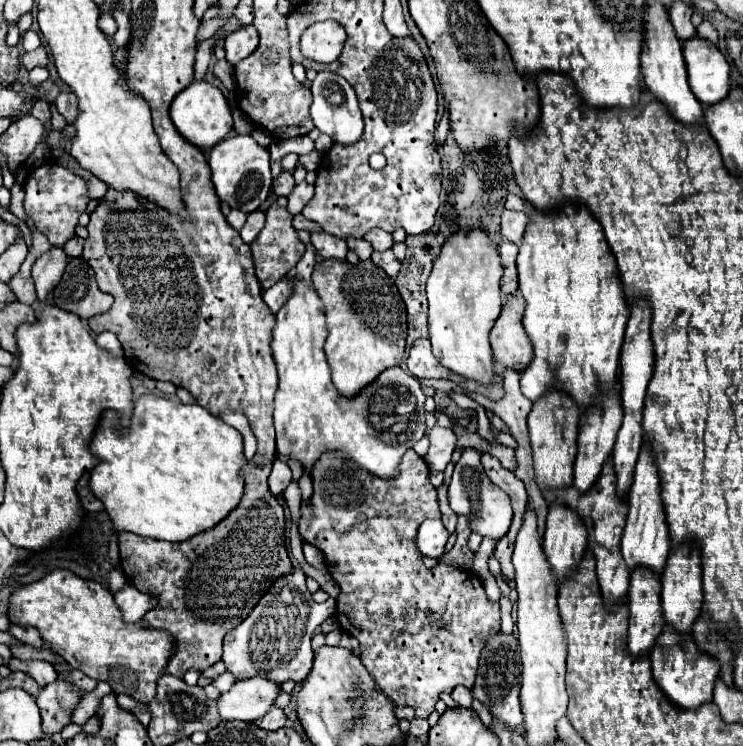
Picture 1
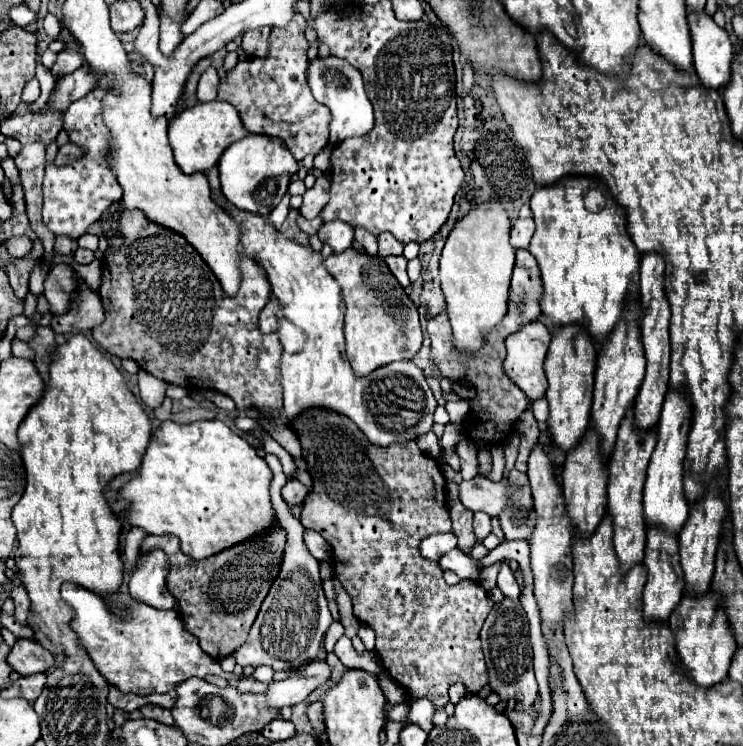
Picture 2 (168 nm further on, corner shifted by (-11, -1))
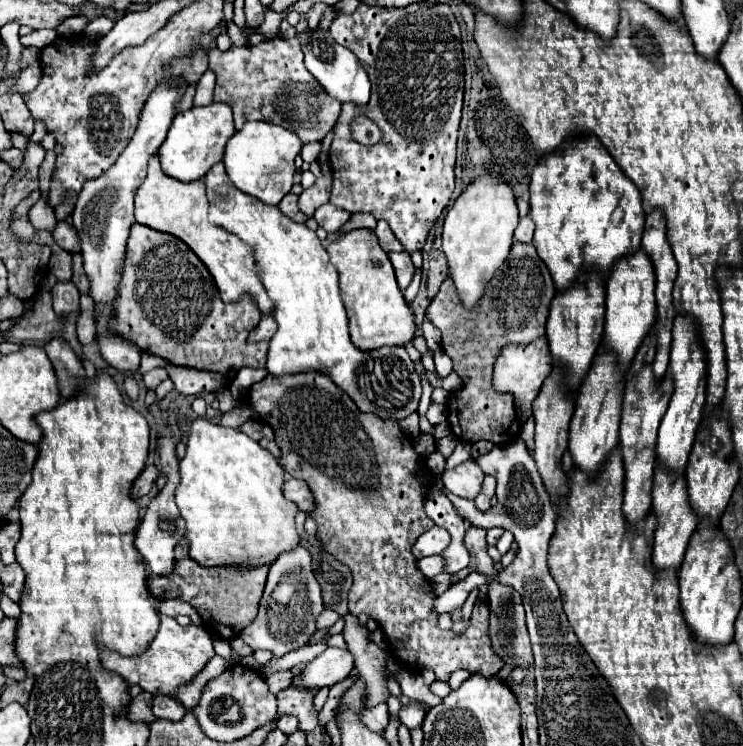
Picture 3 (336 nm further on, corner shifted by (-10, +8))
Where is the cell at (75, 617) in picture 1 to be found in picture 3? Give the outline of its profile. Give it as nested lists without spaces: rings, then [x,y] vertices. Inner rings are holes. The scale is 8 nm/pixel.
[[[160,615],[160,629],[152,645],[140,657],[122,657],[114,651],[102,651],[102,667],[122,675],[130,685],[140,685],[152,695],[176,695],[178,689],[190,683],[214,657],[214,647],[208,631],[198,625],[182,627],[174,617]]]

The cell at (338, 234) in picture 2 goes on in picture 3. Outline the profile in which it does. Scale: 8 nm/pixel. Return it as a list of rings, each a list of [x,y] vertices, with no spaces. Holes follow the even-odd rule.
[[[326,203],[326,205],[322,205],[320,209],[316,209],[314,219],[316,219],[318,225],[324,227],[328,233],[336,233],[336,231],[350,219],[350,213],[344,211],[344,209],[334,207],[332,203]]]

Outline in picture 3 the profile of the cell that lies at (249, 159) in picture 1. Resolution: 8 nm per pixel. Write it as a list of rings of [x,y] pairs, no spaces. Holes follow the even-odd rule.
[[[248,121],[242,131],[238,131],[226,145],[224,165],[230,181],[244,193],[268,203],[278,205],[284,195],[292,189],[292,177],[296,173],[294,159],[300,153],[302,141],[292,131],[266,121]]]

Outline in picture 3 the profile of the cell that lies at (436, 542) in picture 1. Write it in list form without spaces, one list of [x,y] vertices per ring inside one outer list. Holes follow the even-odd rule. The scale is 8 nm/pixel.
[[[432,527],[414,543],[412,553],[416,559],[440,555],[450,545],[450,533],[444,527]]]

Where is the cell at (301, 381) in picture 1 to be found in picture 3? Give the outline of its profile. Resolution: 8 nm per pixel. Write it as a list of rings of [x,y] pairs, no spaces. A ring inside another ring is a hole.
[[[216,163],[204,177],[206,195],[210,203],[210,223],[216,227],[222,227],[234,235],[238,235],[244,243],[248,243],[254,249],[256,265],[260,279],[270,295],[270,299],[276,303],[276,323],[278,331],[270,341],[268,351],[268,363],[266,369],[272,375],[284,375],[284,373],[302,373],[302,371],[320,371],[328,375],[342,391],[346,391],[352,401],[358,405],[364,413],[374,413],[380,419],[392,419],[400,421],[406,419],[410,413],[418,409],[418,401],[422,397],[422,383],[418,373],[414,371],[414,363],[404,347],[380,347],[374,351],[360,351],[348,335],[348,317],[340,299],[338,289],[338,273],[336,267],[330,263],[328,253],[318,239],[318,235],[308,229],[302,223],[294,223],[288,219],[278,207],[266,205],[260,199],[254,199],[234,187],[234,183],[228,179],[224,171],[224,163]]]

